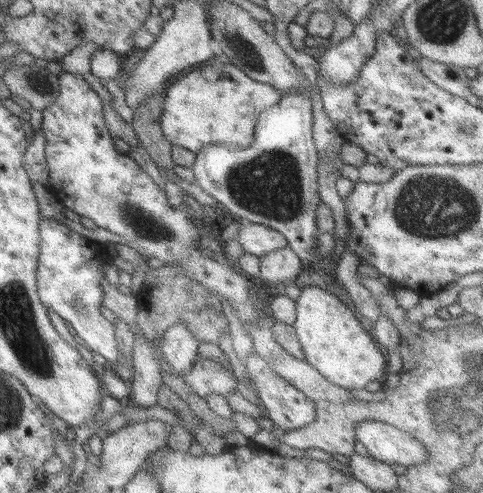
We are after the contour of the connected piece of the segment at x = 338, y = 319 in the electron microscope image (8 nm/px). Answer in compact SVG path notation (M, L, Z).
M306 286L300 290L299 297L294 301L293 306L295 306L295 321L293 322L292 328L297 337L298 343L300 344L304 361L312 366L317 372L325 378L325 381L332 383L334 386L343 388L347 391L361 390L364 389L365 385L369 382L378 381L384 379L386 375L387 357L385 353L379 348L378 344L371 339L371 336L361 328L359 322L355 319L355 314L353 310L349 310L347 306L343 305L333 294L330 292L323 291L318 287Z

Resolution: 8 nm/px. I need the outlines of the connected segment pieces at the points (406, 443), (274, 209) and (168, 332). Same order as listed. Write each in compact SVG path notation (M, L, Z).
M362 420L354 426L354 433L355 440L361 442L366 448L369 457L390 466L399 464L399 466L409 468L416 464L423 464L424 460L428 458L425 447L416 438L384 422Z
M287 91L281 95L277 104L258 114L254 125L254 141L247 148L205 145L194 153L194 161L190 166L193 180L207 196L219 202L237 220L243 219L279 232L285 239L286 248L297 255L302 266L309 269L318 266L323 260L315 258L317 228L314 212L320 200L316 189L318 156L312 141L311 123L310 94Z
M177 323L167 327L159 340L159 352L163 354L169 368L179 377L187 373L193 361L199 357L198 340L186 329L185 325Z

